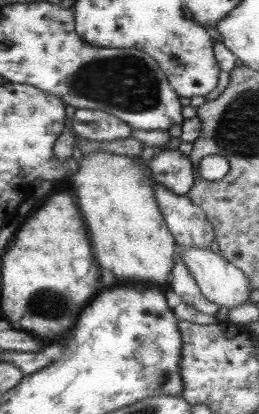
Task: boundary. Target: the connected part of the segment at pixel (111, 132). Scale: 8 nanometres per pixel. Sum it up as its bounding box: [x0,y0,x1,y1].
[71,109,131,141]

